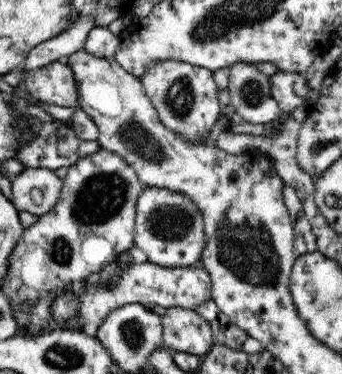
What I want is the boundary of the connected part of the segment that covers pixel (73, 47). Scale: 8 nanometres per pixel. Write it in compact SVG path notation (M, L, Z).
M93 16L79 17L63 33L36 45L17 70L27 73L55 61L65 61L73 53L85 50L87 35L95 26Z

